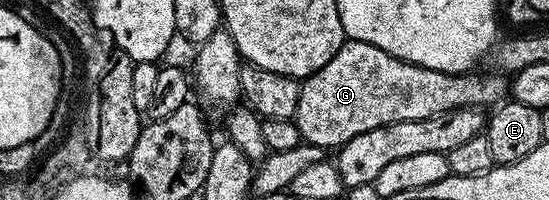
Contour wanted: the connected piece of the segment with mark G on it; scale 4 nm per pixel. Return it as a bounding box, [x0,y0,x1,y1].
[296,40,509,148]

